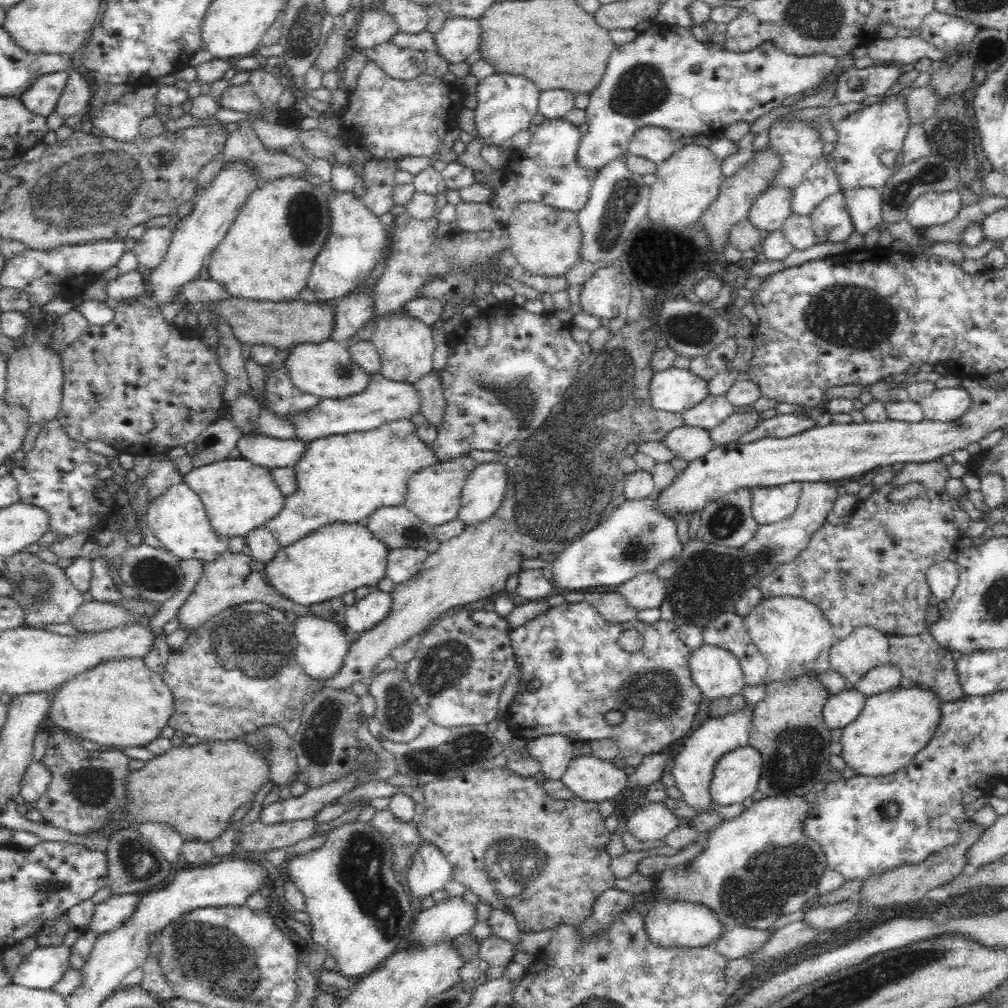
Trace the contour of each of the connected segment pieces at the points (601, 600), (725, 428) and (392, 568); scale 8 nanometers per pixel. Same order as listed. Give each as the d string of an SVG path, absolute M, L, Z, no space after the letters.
M618 591L587 592L584 593L584 598L608 622L628 623L637 618L637 610Z
M757 411L731 414L719 426L709 431L710 440L714 446L738 441L744 433L750 432L758 426L767 415Z
M394 548L389 549L385 576L390 578L395 584L408 580L414 576L426 560L429 552L419 548Z

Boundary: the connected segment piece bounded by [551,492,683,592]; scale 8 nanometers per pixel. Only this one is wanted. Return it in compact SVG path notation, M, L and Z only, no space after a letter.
M656 492L645 499L626 499L607 516L606 521L598 523L598 526L590 532L566 545L566 548L551 562L552 578L557 584L556 587L552 585L553 590L559 592L561 589L568 588L568 590L577 591L596 588L596 586L618 586L637 574L655 572L662 561L678 560L681 557L683 545L676 535L674 522L674 518L662 514L657 509Z

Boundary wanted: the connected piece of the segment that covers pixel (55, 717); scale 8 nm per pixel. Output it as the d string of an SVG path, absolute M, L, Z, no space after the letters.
M122 658L112 662L102 662L94 670L76 674L68 680L52 698L47 710L47 720L54 726L79 738L92 740L102 746L120 748L123 746L142 746L160 737L161 728L168 725L168 719L174 712L174 697L158 673L152 672L140 658Z

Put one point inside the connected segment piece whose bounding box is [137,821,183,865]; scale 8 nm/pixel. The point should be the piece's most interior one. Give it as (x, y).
(165, 838)

